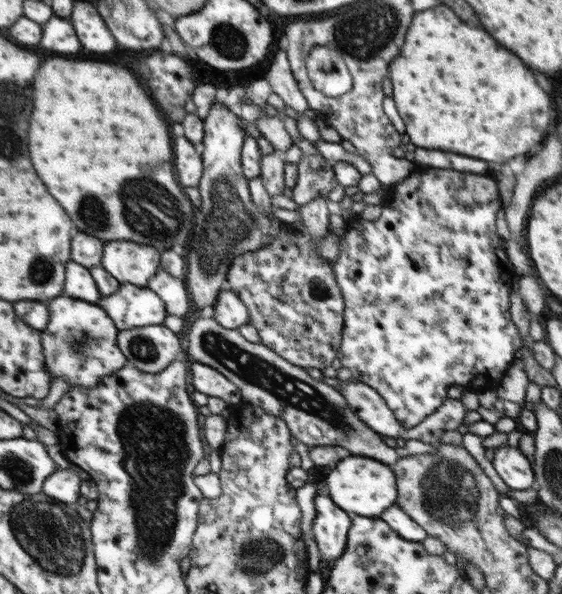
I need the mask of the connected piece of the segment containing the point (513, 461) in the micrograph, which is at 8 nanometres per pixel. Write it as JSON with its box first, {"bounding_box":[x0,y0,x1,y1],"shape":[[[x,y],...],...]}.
{"bounding_box":[492,446,535,489],"shape":[[[506,446],[495,449],[492,460],[495,471],[510,489],[529,489],[535,483],[532,462],[518,447]]]}

